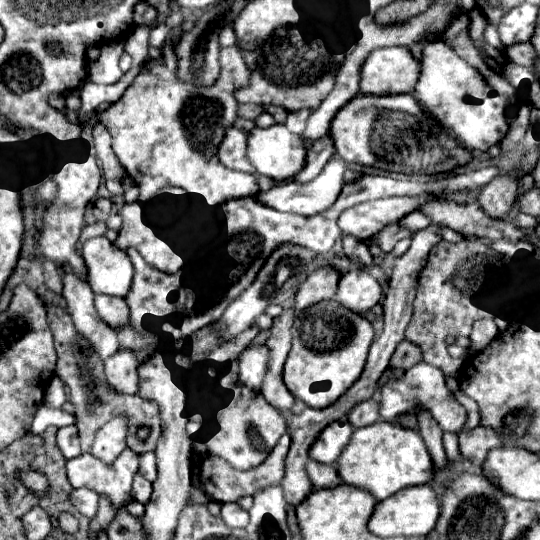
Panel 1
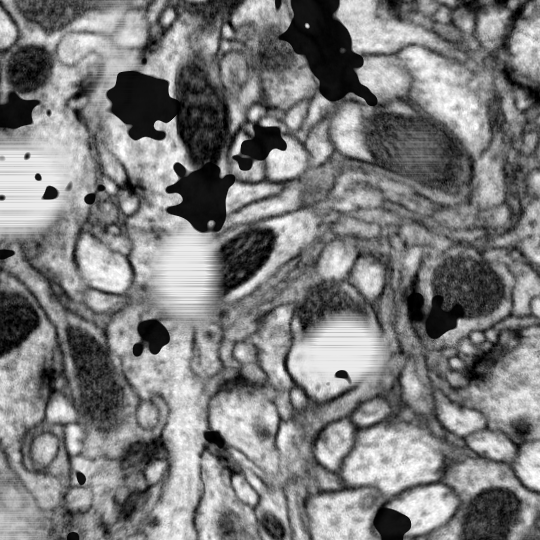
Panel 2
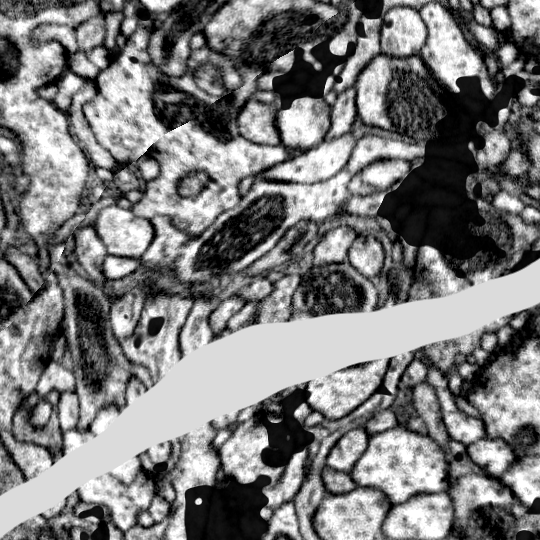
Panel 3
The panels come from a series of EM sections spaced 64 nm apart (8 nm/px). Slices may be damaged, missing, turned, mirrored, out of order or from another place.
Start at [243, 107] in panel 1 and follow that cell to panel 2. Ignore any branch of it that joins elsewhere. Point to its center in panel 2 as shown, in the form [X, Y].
[258, 111]

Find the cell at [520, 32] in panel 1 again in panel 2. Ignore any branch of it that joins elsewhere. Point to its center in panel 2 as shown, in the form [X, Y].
[494, 24]

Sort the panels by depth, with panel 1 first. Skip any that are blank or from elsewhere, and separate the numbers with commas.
1, 3, 2

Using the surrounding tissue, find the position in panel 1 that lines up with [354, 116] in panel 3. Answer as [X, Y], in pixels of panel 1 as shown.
[337, 156]

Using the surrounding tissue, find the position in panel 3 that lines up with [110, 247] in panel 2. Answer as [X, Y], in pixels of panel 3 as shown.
[133, 213]

